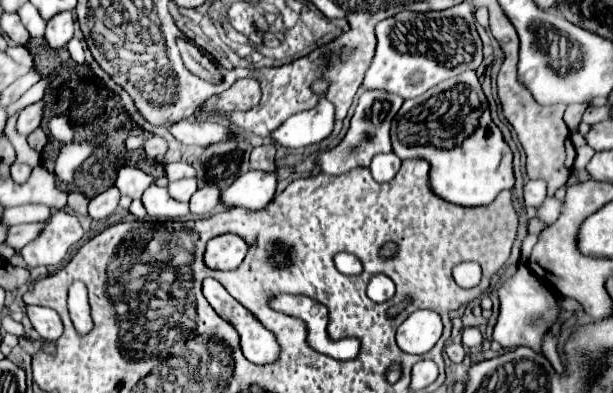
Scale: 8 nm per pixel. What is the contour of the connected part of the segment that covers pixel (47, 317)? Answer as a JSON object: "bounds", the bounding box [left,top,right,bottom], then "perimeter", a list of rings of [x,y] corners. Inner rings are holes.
{"bounds":[28,306,62,340],"perimeter":[[[28,306],[28,318],[34,326],[34,330],[44,338],[44,340],[58,340],[62,334],[62,320],[52,308],[44,306]]]}

